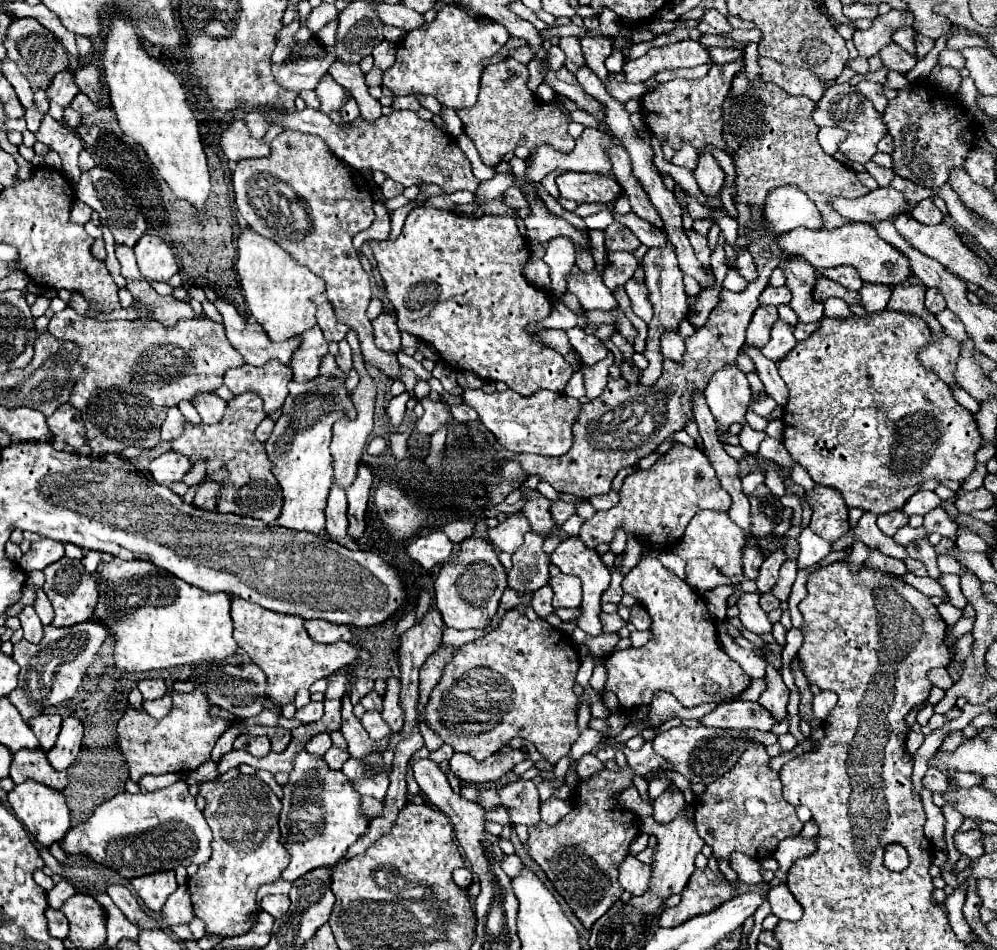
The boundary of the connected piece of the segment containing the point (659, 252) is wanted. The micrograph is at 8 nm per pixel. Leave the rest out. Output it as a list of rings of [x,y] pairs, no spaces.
[[[667,243],[667,247],[663,247],[663,249],[649,249],[641,261],[643,261],[641,265],[645,269],[645,285],[647,285],[647,291],[649,291],[649,303],[653,305],[655,315],[649,323],[647,349],[643,353],[649,361],[649,367],[643,371],[639,383],[651,385],[659,379],[661,363],[663,363],[663,355],[659,353],[659,333],[663,333],[663,329],[677,329],[679,321],[687,313],[687,303],[685,303],[687,295],[685,295],[685,289],[683,289],[683,273],[677,265],[677,257],[675,257],[675,251],[671,249],[671,243]]]

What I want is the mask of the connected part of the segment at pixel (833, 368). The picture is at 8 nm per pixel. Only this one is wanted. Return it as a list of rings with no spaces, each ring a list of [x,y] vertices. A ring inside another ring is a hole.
[[[881,311],[867,317],[853,315],[845,321],[825,317],[817,333],[797,343],[787,357],[777,363],[783,381],[791,389],[783,415],[783,443],[815,483],[841,491],[847,507],[883,515],[903,509],[907,499],[928,480],[963,483],[975,471],[975,453],[981,447],[981,433],[973,415],[961,407],[949,387],[915,357],[917,347],[927,343],[927,333],[929,327],[923,319],[897,311]]]

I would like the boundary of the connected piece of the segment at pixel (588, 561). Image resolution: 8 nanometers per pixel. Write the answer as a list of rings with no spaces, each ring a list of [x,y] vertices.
[[[567,537],[559,543],[559,547],[549,555],[551,563],[555,563],[559,567],[561,573],[569,573],[569,575],[577,575],[583,583],[583,613],[577,621],[577,625],[591,637],[601,635],[601,621],[599,621],[599,613],[601,613],[601,593],[609,587],[611,583],[611,575],[609,569],[603,565],[601,557],[597,555],[595,549],[587,549],[583,545],[583,541],[579,541],[579,537]]]

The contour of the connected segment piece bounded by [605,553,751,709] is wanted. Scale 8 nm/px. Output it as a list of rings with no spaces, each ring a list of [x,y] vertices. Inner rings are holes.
[[[653,553],[645,555],[629,571],[629,575],[625,575],[621,587],[625,593],[631,593],[647,609],[651,617],[651,631],[653,631],[653,637],[647,641],[647,645],[639,649],[629,647],[623,651],[615,651],[605,659],[605,667],[607,667],[605,689],[617,695],[623,709],[635,709],[637,705],[649,705],[653,695],[659,691],[671,693],[683,707],[691,709],[691,707],[697,707],[709,701],[719,701],[719,703],[733,701],[745,687],[749,687],[747,683],[751,681],[743,673],[743,669],[725,651],[721,651],[719,641],[717,641],[717,625],[711,613],[707,611],[703,597],[695,593],[683,579],[669,573]]]

